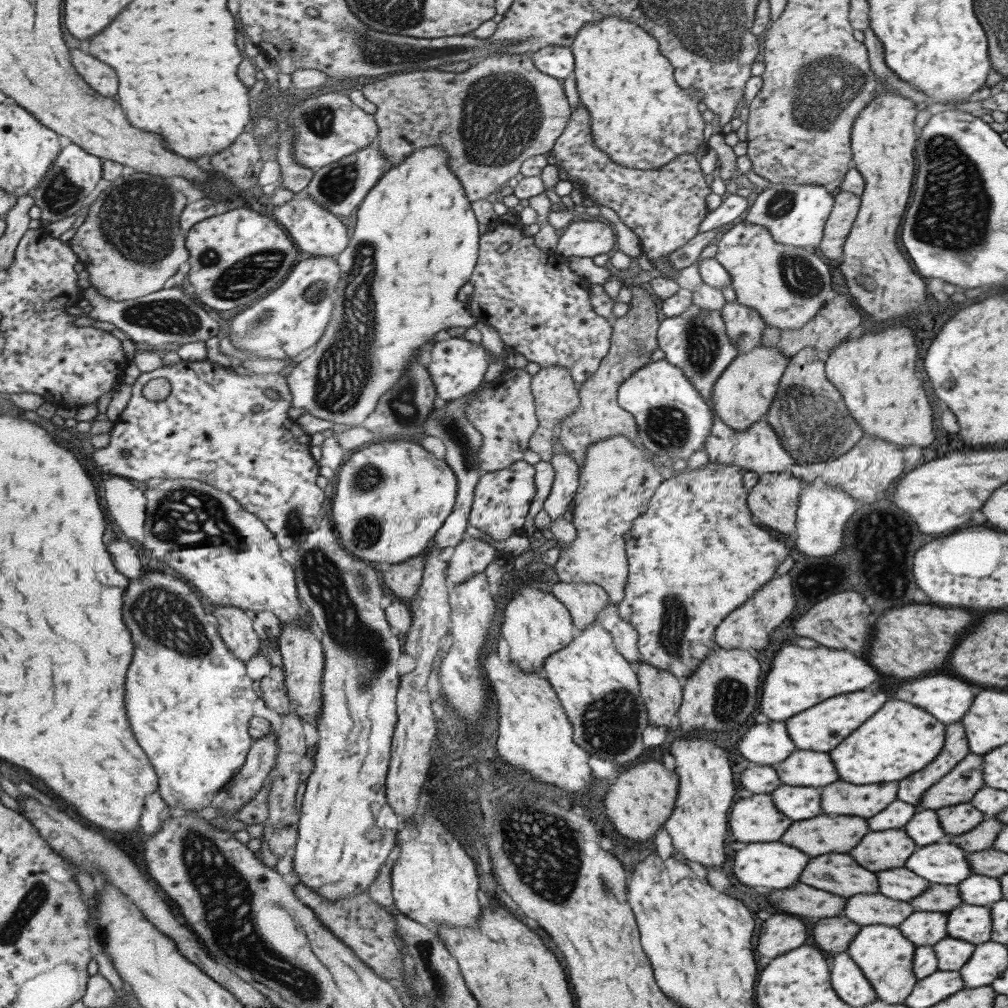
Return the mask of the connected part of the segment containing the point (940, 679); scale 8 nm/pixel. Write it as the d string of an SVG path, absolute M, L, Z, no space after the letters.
M919 676L915 680L903 682L895 688L893 700L905 700L917 708L935 716L941 724L960 722L973 702L975 692L955 678L947 676Z

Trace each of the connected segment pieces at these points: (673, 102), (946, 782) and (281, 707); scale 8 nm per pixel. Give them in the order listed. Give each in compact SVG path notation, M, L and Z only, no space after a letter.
M606 16L583 26L569 47L574 60L572 74L579 102L589 115L593 145L609 155L609 159L628 169L649 170L669 163L677 155L694 154L699 148L705 123L697 110L697 102L677 86L671 63L659 53L657 41L643 28L621 16Z
M967 753L944 777L925 790L925 796L919 800L919 808L937 810L970 801L973 793L985 785L981 763L981 755Z
M279 666L271 667L256 687L260 698L271 711L275 711L279 716L290 711L290 702L287 700L285 692L283 668Z

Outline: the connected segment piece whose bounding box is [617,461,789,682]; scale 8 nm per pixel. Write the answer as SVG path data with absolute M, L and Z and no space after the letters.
M707 462L695 470L685 469L681 474L674 474L671 478L667 478L659 483L657 490L649 500L649 507L645 512L641 513L633 520L631 524L631 538L625 541L625 554L628 563L627 582L623 591L623 598L617 604L617 613L621 619L627 621L635 628L637 633L637 648L640 654L640 660L659 669L671 672L679 681L685 681L693 669L697 667L709 653L711 653L710 636L714 632L715 627L729 614L729 612L737 609L757 591L760 586L767 583L775 576L775 571L779 564L783 562L783 558L789 554L789 548L785 546L783 541L777 540L773 534L769 534L769 530L763 528L757 523L749 507L746 505L746 497L748 492L743 487L743 476L737 465L723 465L723 463Z

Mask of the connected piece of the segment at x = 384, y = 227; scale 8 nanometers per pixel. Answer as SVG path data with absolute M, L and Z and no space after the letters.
M425 145L425 147L415 149L405 159L401 159L397 165L390 166L377 179L375 185L367 191L367 194L363 197L361 203L359 203L355 212L355 230L351 234L351 239L348 240L347 246L340 254L335 256L335 261L337 261L337 265L341 268L341 274L339 274L341 278L337 280L335 300L333 300L333 312L331 312L331 320L329 320L329 324L325 328L325 334L317 342L315 352L311 356L300 360L290 374L285 377L285 381L289 385L289 391L292 394L291 406L293 408L304 408L305 412L311 414L311 416L328 420L333 424L359 427L364 422L365 417L369 415L369 412L375 408L375 400L391 384L395 384L397 376L405 370L405 366L411 360L411 356L413 356L417 346L421 347L421 344L429 342L429 339L433 339L433 335L445 332L447 327L473 326L476 318L471 314L471 310L466 306L465 301L458 301L456 299L456 293L467 282L476 265L476 258L478 257L478 232L478 223L471 210L469 199L465 197L461 181L449 169L449 165L447 165L447 151L441 149L441 145Z

